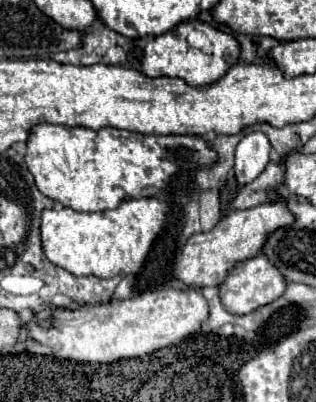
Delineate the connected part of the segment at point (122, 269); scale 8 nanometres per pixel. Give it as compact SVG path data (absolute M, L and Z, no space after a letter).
M156 197L126 199L116 209L78 213L68 207L42 211L42 249L50 263L70 271L72 275L96 275L102 279L114 275L138 273L142 261L146 259L152 241L166 225L166 215L170 205Z

